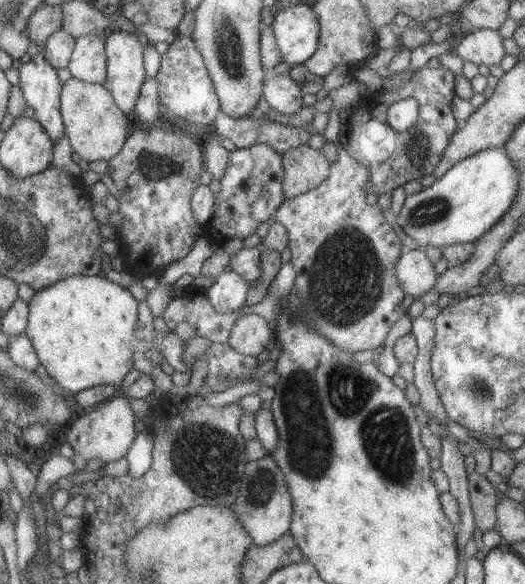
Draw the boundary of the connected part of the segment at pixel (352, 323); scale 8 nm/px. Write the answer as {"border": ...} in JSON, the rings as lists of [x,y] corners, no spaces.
{"border":[[[340,143],[335,144],[335,151],[337,160],[330,164],[326,180],[297,197],[283,198],[270,222],[282,223],[288,234],[289,262],[296,274],[293,286],[302,301],[307,319],[334,346],[355,353],[374,350],[383,344],[390,326],[404,314],[401,305],[404,294],[398,286],[395,262],[405,249],[394,229],[382,216],[378,204],[370,206],[364,202],[366,194],[363,186],[368,178],[368,167],[354,162]]]}

